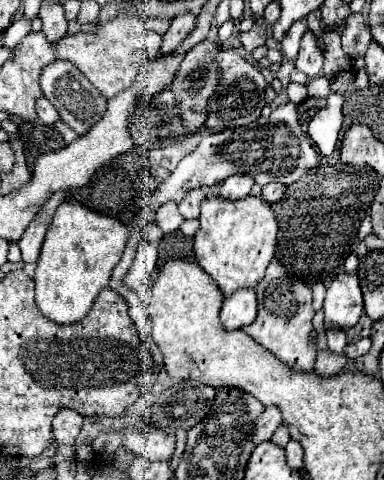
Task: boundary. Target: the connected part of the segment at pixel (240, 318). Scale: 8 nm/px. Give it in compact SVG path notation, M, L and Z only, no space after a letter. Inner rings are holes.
M244 288L224 298L220 320L226 330L238 330L252 324L256 320L256 290Z

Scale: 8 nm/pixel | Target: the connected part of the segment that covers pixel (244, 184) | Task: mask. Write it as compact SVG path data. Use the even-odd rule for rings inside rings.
M232 174L232 176L228 176L228 180L224 180L220 184L220 196L228 198L228 200L240 200L250 194L252 186L254 186L254 180L250 176Z

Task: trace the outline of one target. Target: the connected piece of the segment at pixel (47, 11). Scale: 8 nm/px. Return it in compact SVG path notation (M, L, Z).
M42 2L38 16L42 20L42 32L48 38L48 42L54 42L56 44L60 38L66 36L68 22L64 18L64 8L60 4Z

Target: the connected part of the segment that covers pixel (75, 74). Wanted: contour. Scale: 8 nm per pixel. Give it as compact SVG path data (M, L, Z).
M54 60L50 62L40 76L40 88L44 92L44 98L52 102L52 106L58 110L60 120L68 124L76 134L86 134L104 114L106 98L100 96L100 92L82 76L82 72L68 60Z

